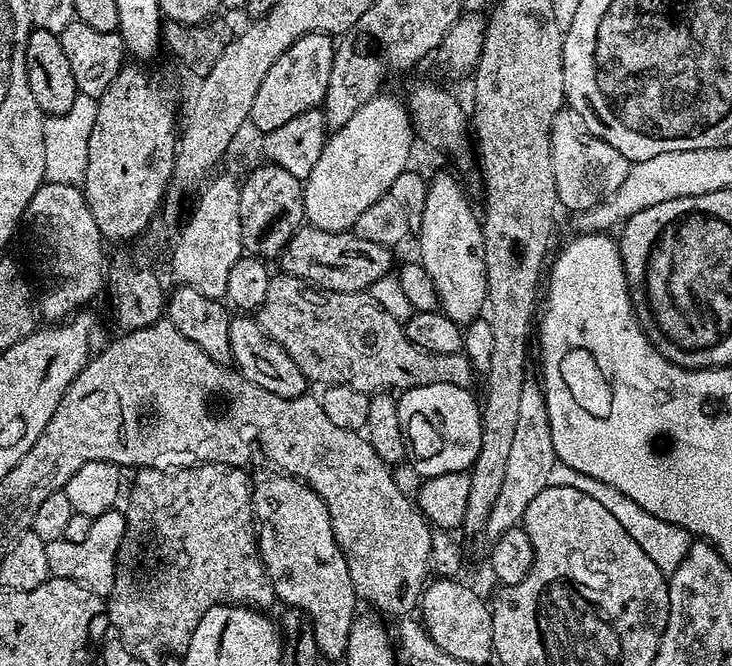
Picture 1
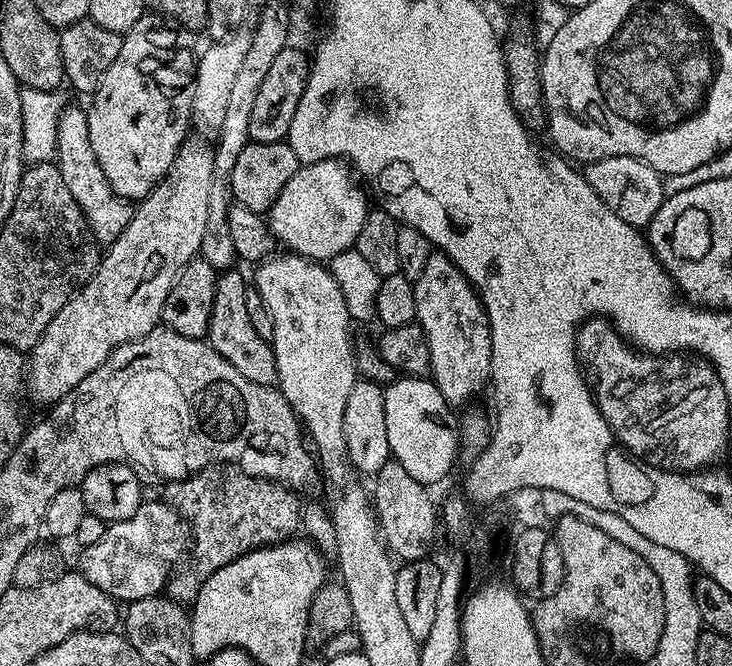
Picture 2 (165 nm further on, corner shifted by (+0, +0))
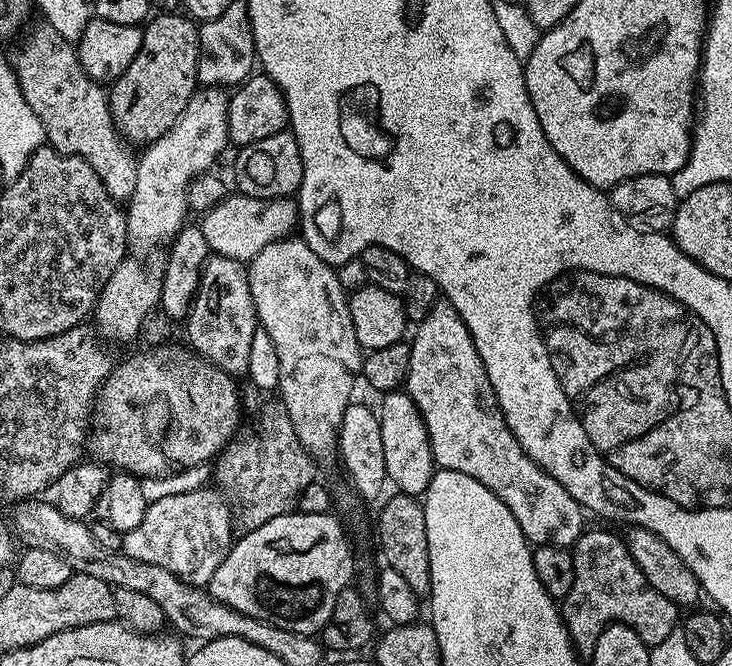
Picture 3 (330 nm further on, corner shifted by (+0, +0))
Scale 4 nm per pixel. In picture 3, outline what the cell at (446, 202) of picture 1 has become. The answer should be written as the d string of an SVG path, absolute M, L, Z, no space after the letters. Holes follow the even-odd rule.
M437 302L415 328L412 340L410 336L410 370L403 387L422 414L437 469L470 474L486 490L498 494L510 506L510 514L518 518L529 544L571 549L586 530L585 509L570 498L558 478L550 478L525 454L510 426L506 426L490 378L486 378L486 366L478 358L474 338L458 310L447 302Z

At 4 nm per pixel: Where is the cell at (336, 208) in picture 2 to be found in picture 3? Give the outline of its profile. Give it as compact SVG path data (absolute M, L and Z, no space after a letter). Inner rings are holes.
M229 194L208 212L203 213L199 221L202 234L206 234L209 249L215 255L234 258L241 262L250 262L266 246L293 235L298 224L298 204L295 199L259 200L253 196Z

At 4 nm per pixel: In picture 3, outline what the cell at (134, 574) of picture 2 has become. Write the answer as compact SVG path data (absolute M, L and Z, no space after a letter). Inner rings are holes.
M212 486L195 488L151 501L146 518L134 530L123 533L122 550L130 558L138 558L138 562L154 562L154 566L170 570L182 582L203 588L232 549L232 524L234 528L234 512L223 491Z

